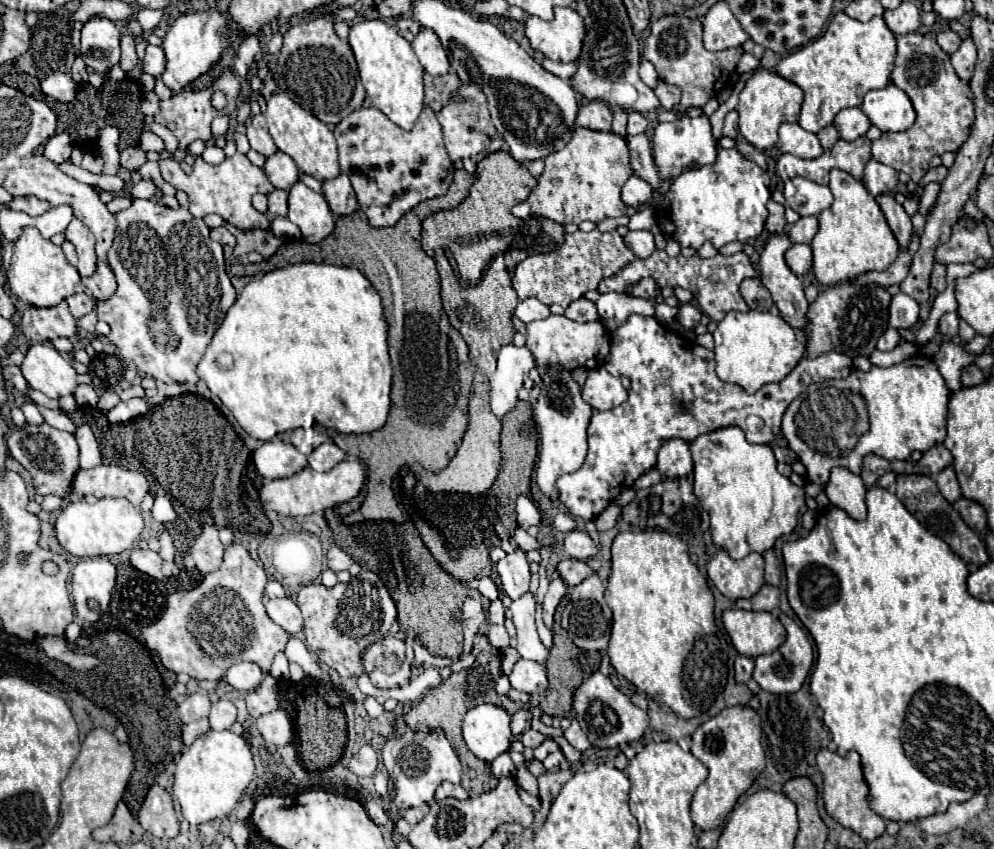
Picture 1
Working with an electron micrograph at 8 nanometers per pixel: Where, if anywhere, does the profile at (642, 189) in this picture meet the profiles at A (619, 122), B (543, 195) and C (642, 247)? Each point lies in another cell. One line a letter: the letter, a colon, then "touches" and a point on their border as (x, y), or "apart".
A: apart
B: touches (620, 193)
C: apart

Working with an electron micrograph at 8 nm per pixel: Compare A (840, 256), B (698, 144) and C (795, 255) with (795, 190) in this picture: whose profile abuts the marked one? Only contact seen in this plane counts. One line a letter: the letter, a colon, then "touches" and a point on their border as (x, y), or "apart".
A: touches (832, 201)
B: apart
C: apart

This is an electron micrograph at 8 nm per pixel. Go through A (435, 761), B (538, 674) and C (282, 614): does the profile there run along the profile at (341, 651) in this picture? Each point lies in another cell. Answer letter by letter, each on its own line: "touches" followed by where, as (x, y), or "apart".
A: apart
B: apart
C: touches (302, 616)

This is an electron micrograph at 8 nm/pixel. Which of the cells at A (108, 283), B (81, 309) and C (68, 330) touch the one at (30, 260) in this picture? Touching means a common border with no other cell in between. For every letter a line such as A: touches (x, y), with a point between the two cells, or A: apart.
A: touches (84, 284)
B: touches (74, 294)
C: touches (44, 307)

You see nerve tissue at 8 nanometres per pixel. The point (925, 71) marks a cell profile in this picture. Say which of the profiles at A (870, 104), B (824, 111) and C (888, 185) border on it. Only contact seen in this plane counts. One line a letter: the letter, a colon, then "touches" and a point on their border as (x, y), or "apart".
A: touches (912, 106)
B: touches (894, 58)
C: touches (885, 164)

